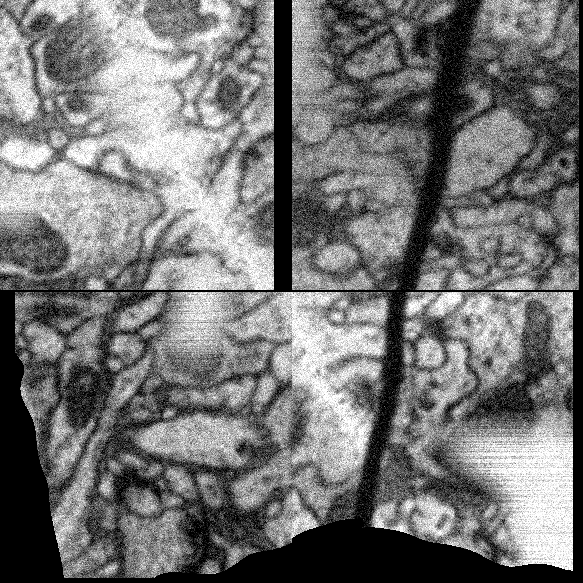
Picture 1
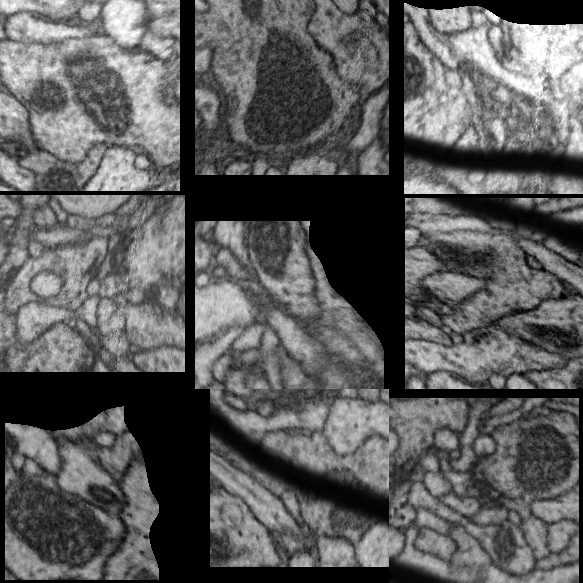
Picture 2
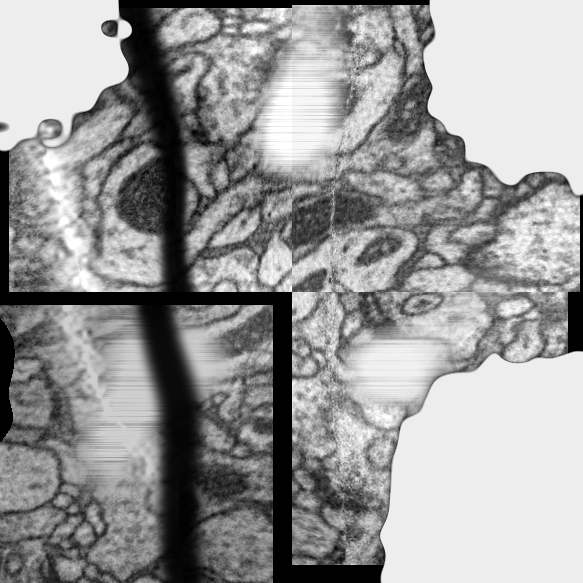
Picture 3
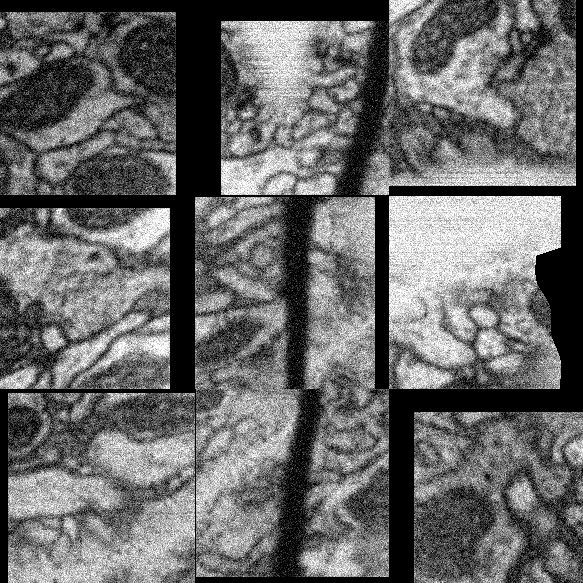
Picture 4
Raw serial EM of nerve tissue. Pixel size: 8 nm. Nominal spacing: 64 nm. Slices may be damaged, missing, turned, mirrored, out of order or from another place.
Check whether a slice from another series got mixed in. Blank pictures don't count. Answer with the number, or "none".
none

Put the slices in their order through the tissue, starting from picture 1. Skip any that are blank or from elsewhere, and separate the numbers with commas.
1, 2, 4, 3

